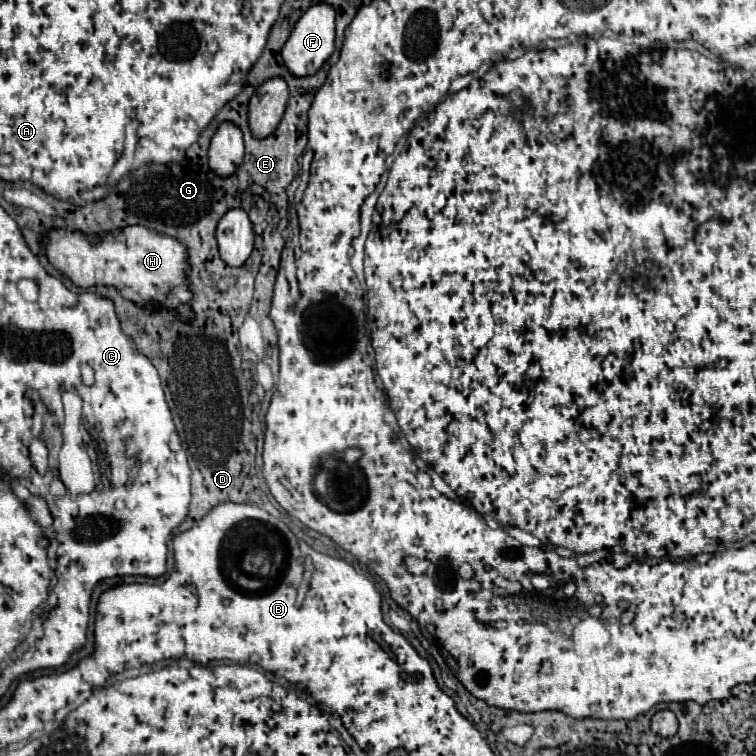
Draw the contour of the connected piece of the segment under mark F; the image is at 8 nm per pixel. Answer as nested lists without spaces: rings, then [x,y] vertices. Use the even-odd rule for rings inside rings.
[[[313,4],[301,16],[301,20],[297,22],[297,28],[293,28],[281,54],[283,54],[285,66],[293,76],[309,76],[323,66],[323,62],[333,54],[333,50],[335,50],[335,10],[331,4]]]

